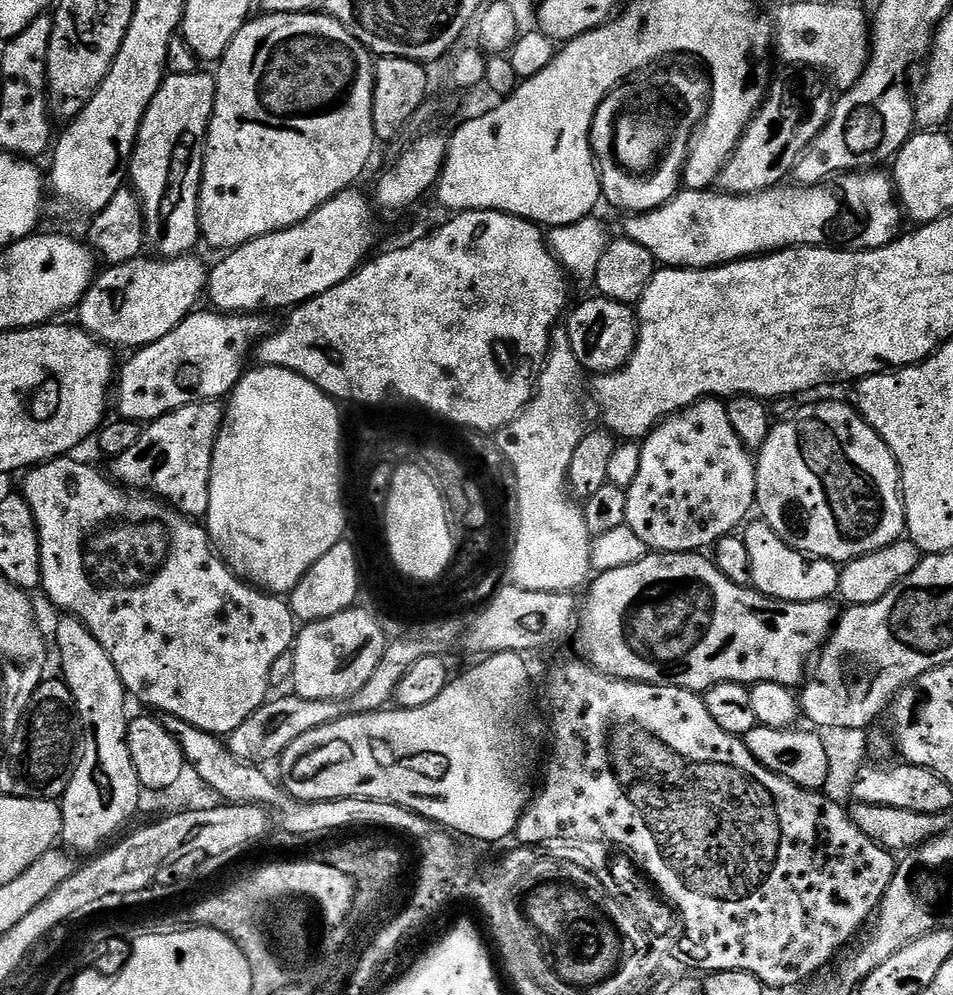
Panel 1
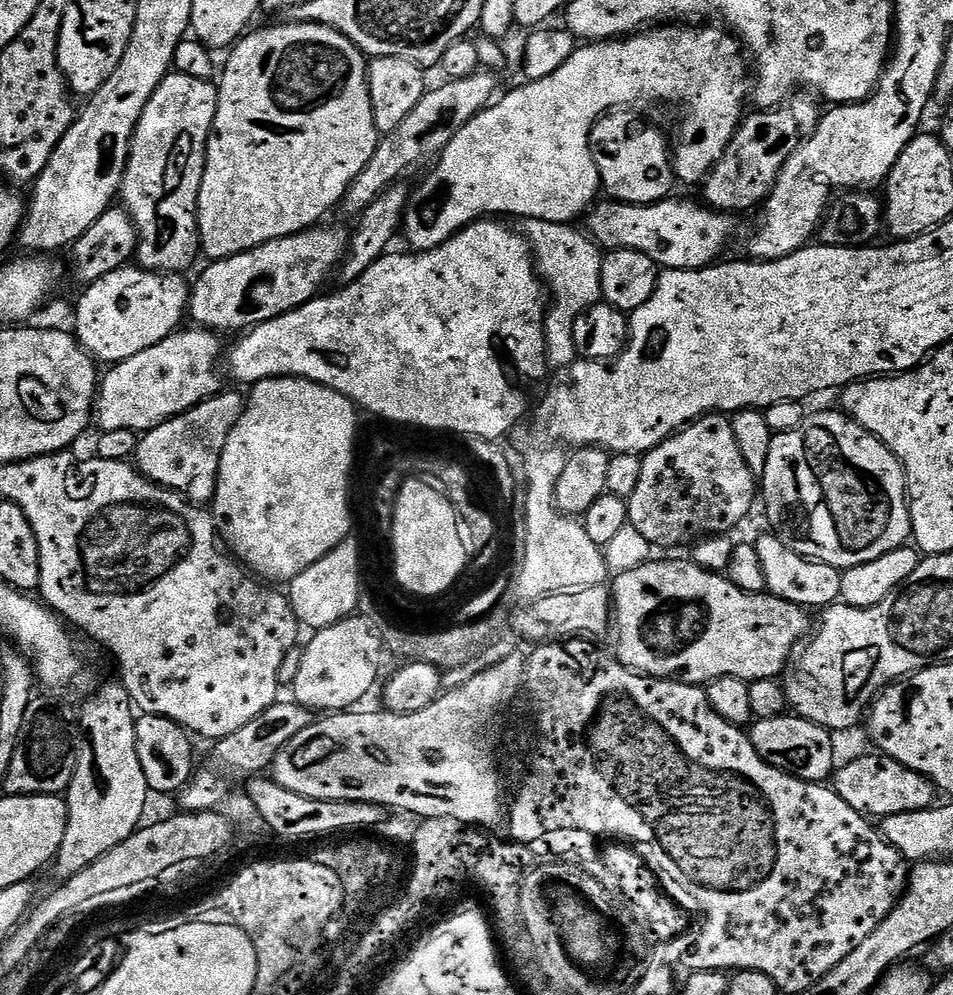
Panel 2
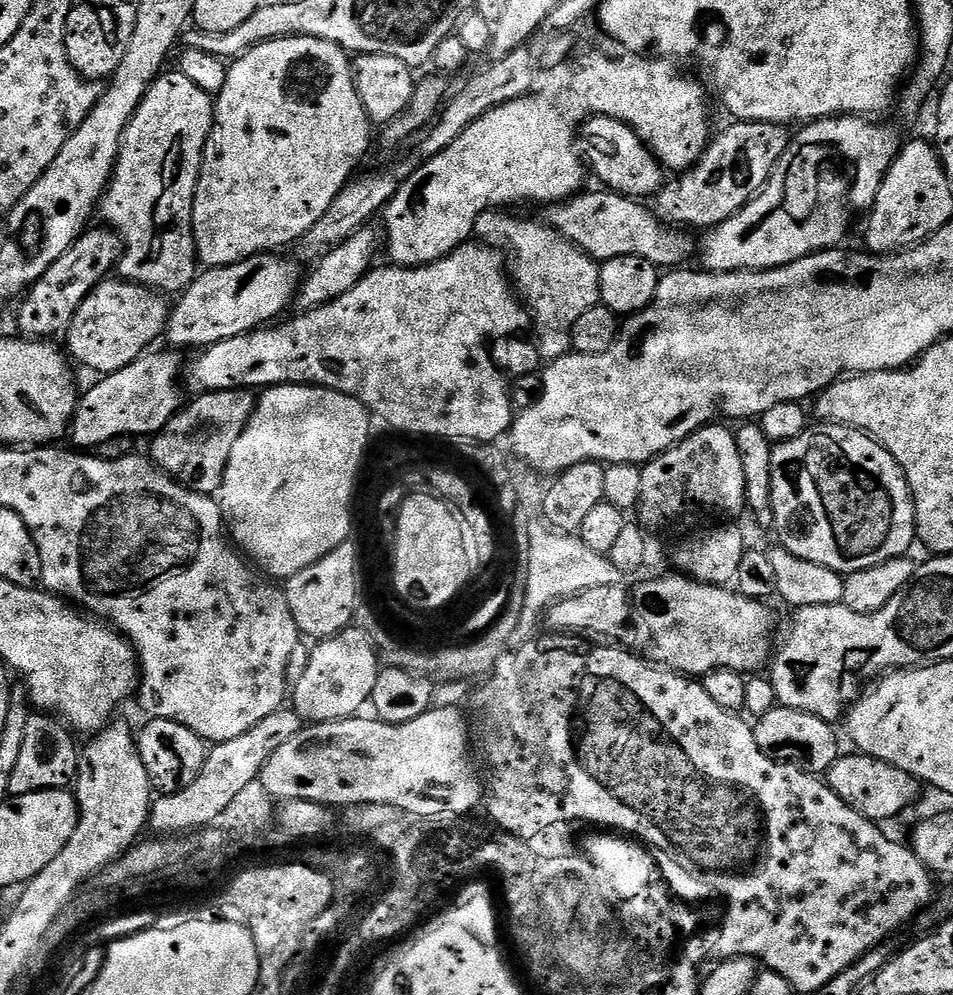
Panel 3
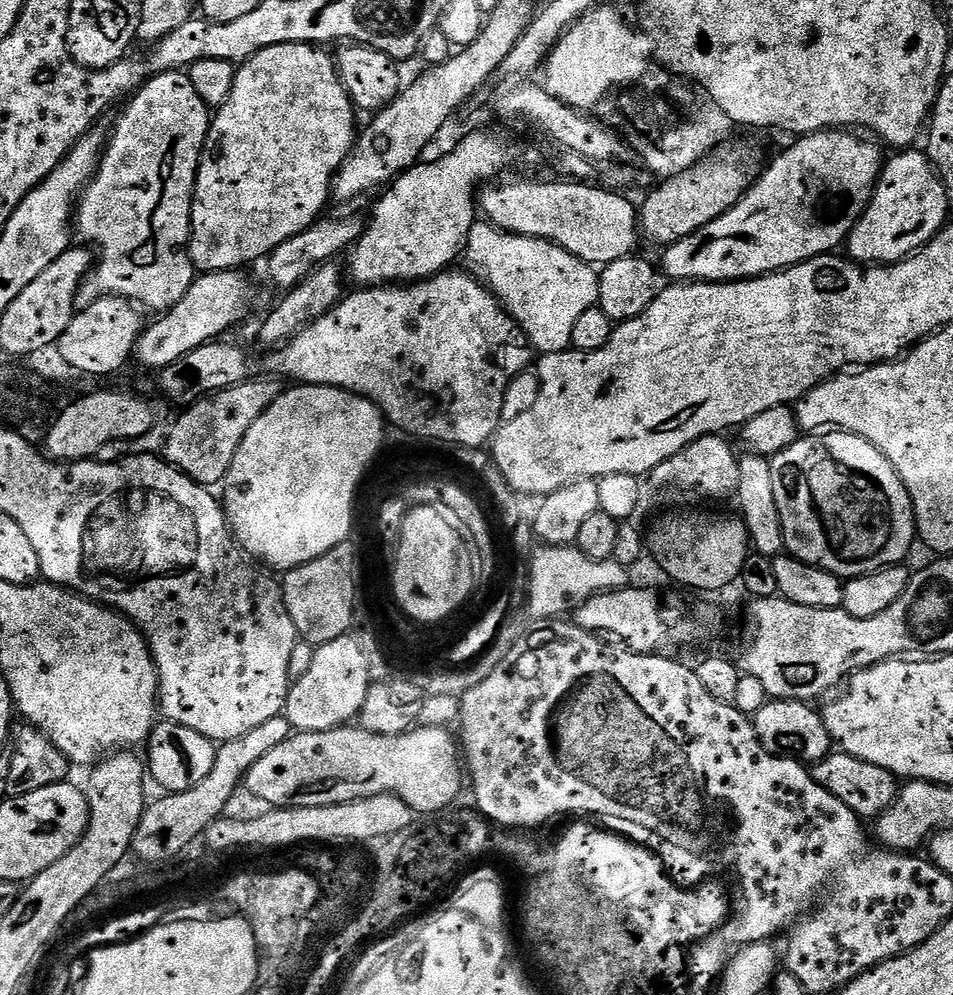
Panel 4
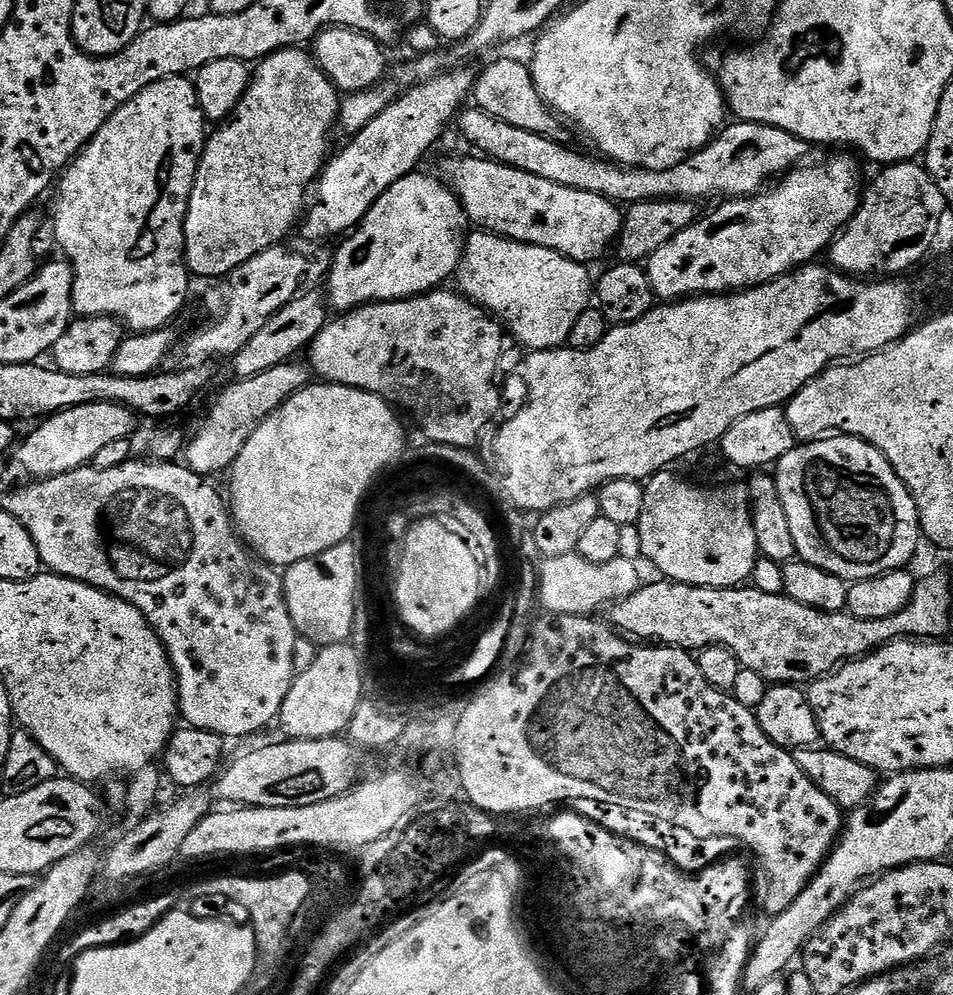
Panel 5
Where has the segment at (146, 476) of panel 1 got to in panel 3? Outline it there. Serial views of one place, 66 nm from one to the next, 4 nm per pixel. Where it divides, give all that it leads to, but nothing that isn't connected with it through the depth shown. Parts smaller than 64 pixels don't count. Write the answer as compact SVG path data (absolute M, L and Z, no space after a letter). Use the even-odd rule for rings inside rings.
M247 388L197 395L193 404L185 403L176 413L176 417L169 420L164 430L155 433L151 441L152 463L161 472L184 485L189 492L200 492L204 496L219 493L230 450L248 425L248 419L256 409L257 399L257 393Z

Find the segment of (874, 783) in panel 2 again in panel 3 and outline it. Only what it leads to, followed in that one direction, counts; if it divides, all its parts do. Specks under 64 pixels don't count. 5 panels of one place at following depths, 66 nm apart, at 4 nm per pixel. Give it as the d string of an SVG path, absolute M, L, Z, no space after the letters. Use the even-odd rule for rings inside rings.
M841 754L828 767L826 783L850 810L858 810L868 820L885 822L900 816L920 796L922 785L906 770L898 770L898 766L890 766L890 762L882 762L873 756L863 754Z

